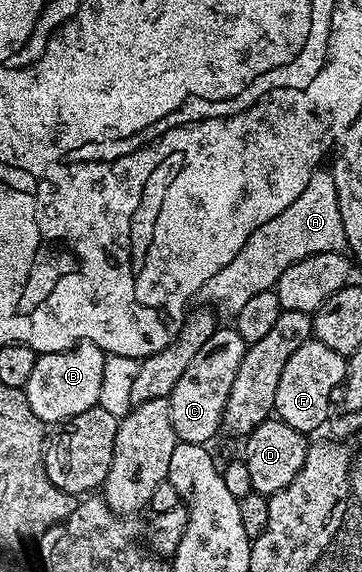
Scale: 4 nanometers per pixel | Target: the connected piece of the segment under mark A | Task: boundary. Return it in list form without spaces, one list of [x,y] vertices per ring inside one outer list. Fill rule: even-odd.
[[[319,168],[312,172],[304,192],[300,192],[300,196],[296,196],[296,200],[292,200],[292,204],[288,204],[280,216],[272,216],[268,224],[260,224],[260,228],[248,236],[244,248],[236,252],[232,264],[224,264],[224,268],[220,268],[220,272],[216,272],[216,276],[204,284],[201,301],[212,304],[219,315],[236,315],[249,298],[256,296],[256,292],[275,289],[284,268],[296,264],[296,260],[324,252],[341,254],[346,249],[346,233],[344,220],[340,220],[336,180],[329,169]]]

